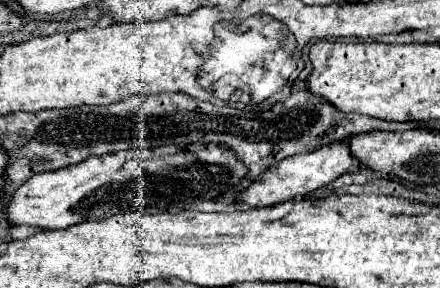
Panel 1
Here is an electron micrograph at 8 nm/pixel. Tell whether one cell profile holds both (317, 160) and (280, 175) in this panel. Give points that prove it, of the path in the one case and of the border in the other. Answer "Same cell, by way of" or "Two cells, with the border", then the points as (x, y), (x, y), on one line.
Same cell, by way of (301, 164)

